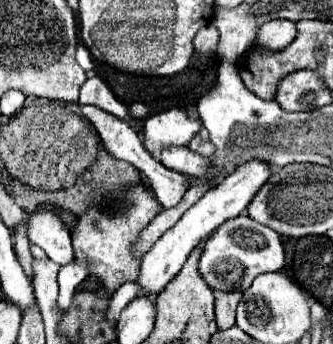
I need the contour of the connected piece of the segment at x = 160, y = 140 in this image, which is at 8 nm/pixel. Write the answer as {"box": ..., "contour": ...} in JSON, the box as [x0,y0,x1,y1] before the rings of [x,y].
{"box":[144,108,200,160],"contour":[[[180,108],[158,112],[144,120],[144,148],[150,150],[154,160],[160,160],[162,148],[172,144],[188,144],[200,130],[200,120],[188,118]]]}

